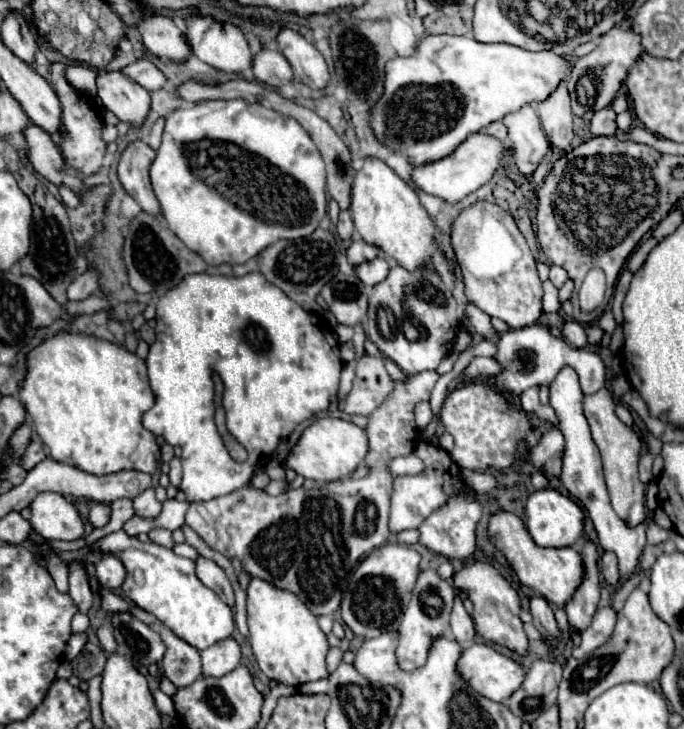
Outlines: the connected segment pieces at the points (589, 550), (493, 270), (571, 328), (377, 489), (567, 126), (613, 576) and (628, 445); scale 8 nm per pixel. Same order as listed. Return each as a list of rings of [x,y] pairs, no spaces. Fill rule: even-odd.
[[[584,538],[580,554],[582,554],[582,562],[584,562],[582,582],[576,588],[570,602],[566,604],[568,622],[576,628],[576,632],[584,630],[590,624],[590,618],[592,618],[594,610],[598,608],[598,600],[600,600],[600,590],[598,590],[600,552],[590,538]]]
[[[474,202],[456,216],[450,244],[462,270],[466,286],[464,294],[472,304],[488,316],[504,320],[510,328],[526,328],[538,322],[542,314],[542,282],[526,238],[518,230],[510,212],[496,202]]]
[[[566,320],[562,326],[562,336],[576,348],[584,348],[586,346],[586,334],[580,322],[576,320]]]
[[[418,372],[414,376],[406,376],[406,380],[394,380],[392,392],[386,396],[386,400],[368,416],[366,434],[368,434],[368,454],[366,454],[366,468],[368,474],[362,480],[340,480],[330,482],[328,488],[316,490],[288,490],[280,496],[270,496],[266,490],[254,488],[252,484],[246,484],[244,488],[220,496],[208,502],[192,502],[186,512],[186,524],[202,538],[208,546],[222,552],[226,558],[240,558],[244,570],[250,576],[264,578],[272,582],[278,588],[294,592],[312,614],[332,616],[340,608],[342,600],[342,584],[346,584],[350,570],[356,566],[356,562],[364,556],[376,550],[380,544],[384,544],[390,538],[388,532],[388,512],[390,512],[390,494],[392,494],[392,482],[394,476],[390,472],[390,462],[398,456],[408,456],[414,452],[414,442],[418,442],[418,428],[414,422],[414,408],[420,402],[428,402],[434,384],[438,382],[436,372]]]
[[[560,82],[558,88],[538,104],[538,116],[542,120],[542,128],[548,136],[552,148],[566,150],[574,132],[572,132],[572,108],[570,94],[566,82]]]
[[[604,552],[602,560],[600,560],[600,568],[602,568],[602,576],[608,584],[616,586],[618,584],[618,560],[614,558],[614,554]]]
[[[600,388],[594,394],[586,394],[582,400],[584,416],[592,430],[592,440],[600,450],[602,464],[604,464],[604,478],[608,484],[608,492],[612,498],[614,512],[630,526],[636,526],[644,522],[646,510],[644,510],[644,484],[638,480],[638,456],[640,456],[640,438],[632,428],[628,428],[620,418],[616,416],[614,400],[608,388]]]

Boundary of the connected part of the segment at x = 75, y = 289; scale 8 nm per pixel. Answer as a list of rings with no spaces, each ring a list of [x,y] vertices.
[[[88,268],[84,274],[80,274],[68,288],[68,300],[84,300],[92,296],[98,288],[98,270]]]

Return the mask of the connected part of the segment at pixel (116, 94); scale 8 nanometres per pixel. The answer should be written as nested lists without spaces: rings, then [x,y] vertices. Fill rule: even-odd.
[[[120,70],[98,72],[96,82],[98,98],[108,110],[112,110],[118,116],[118,120],[130,122],[132,126],[142,124],[150,106],[150,94],[146,88],[130,80]]]

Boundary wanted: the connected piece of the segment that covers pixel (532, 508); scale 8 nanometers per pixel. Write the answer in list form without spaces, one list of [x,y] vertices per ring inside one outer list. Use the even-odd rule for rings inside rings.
[[[552,488],[536,490],[536,492],[530,494],[526,502],[526,528],[532,534],[534,542],[542,548],[562,548],[562,546],[576,544],[584,536],[582,510],[568,496],[562,496]],[[540,492],[550,492],[550,494],[540,494]]]

